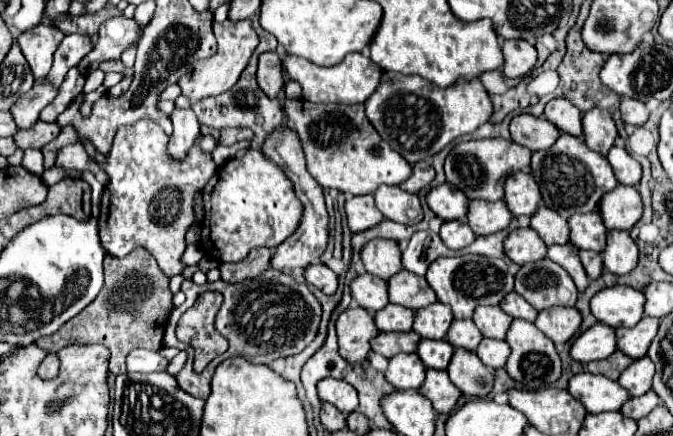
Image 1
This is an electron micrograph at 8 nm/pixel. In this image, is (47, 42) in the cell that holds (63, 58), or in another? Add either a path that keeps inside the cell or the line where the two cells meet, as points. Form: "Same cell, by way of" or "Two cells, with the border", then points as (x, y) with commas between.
Two cells, with the border (45, 80), (46, 75), (50, 73), (50, 69), (52, 68), (54, 53), (56, 52), (58, 45), (63, 41), (63, 38), (65, 36)

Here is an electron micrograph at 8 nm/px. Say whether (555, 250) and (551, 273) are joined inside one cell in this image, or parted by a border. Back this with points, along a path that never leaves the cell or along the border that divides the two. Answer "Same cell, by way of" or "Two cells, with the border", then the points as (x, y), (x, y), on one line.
Two cells, with the border (547, 258), (555, 261), (570, 274), (579, 293)

